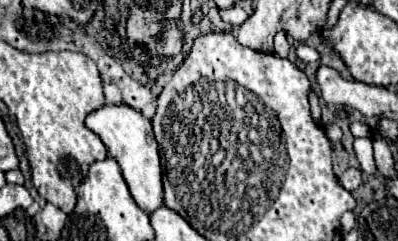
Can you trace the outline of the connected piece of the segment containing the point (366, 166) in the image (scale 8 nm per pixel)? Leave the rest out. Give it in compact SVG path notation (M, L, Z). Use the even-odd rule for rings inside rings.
M356 138L353 148L362 172L364 172L364 174L373 175L374 172L376 172L376 166L374 166L371 140L369 138Z

